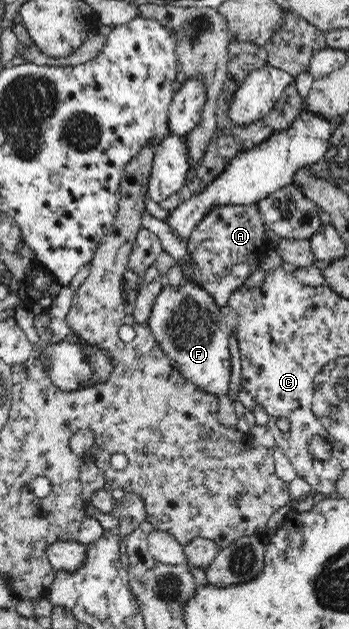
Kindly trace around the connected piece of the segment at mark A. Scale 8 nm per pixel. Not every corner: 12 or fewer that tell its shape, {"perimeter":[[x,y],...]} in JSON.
{"perimeter":[[257,203],[214,204],[187,238],[185,280],[223,307],[268,241]]}

